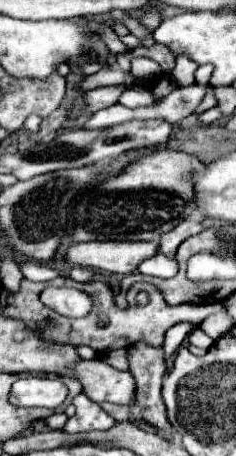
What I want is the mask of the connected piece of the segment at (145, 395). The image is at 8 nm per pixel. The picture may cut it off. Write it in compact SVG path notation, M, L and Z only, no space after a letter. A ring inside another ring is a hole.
M136 342L128 348L128 364L129 371L133 375L136 386L136 404L132 406L116 406L116 404L108 404L108 402L102 402L100 406L114 418L114 420L130 420L130 418L140 418L140 420L146 420L150 422L156 432L166 438L166 440L172 440L172 428L168 424L168 418L166 418L166 406L164 406L164 400L162 400L162 378L166 374L166 364L164 364L164 350L162 348L154 348L154 346L148 346L146 342Z

